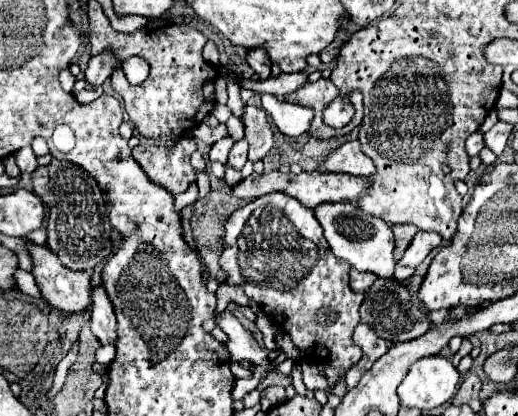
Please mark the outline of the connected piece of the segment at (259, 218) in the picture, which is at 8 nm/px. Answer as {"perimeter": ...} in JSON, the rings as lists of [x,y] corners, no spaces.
{"perimeter":[[[270,192],[232,212],[224,226],[226,232],[220,268],[228,274],[232,286],[242,286],[250,300],[258,302],[266,314],[276,318],[284,332],[290,334],[296,348],[302,348],[310,358],[322,358],[328,364],[326,376],[332,388],[338,376],[342,376],[362,356],[362,350],[352,342],[352,332],[360,324],[358,308],[364,296],[350,290],[350,266],[344,260],[334,258],[334,254],[328,250],[328,244],[322,236],[322,226],[318,224],[314,210],[308,210],[302,202],[296,202],[296,198],[288,198],[288,194]]]}

